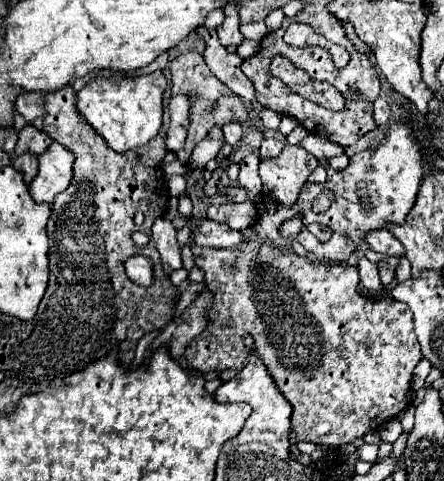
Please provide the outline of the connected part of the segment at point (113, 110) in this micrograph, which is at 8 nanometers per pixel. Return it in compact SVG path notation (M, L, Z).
M161 70L141 76L97 76L79 90L77 108L115 152L125 152L147 144L157 136L161 128L163 94L167 84L169 82Z

